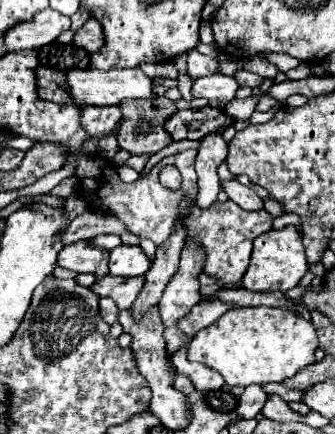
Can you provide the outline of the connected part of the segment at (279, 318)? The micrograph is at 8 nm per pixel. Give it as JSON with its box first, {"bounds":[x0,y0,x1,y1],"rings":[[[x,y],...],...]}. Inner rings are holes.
{"bounds":[187,308,317,386],"rings":[[[233,308],[217,322],[199,330],[187,346],[187,358],[217,370],[227,386],[251,386],[265,382],[283,382],[303,366],[313,364],[317,334],[311,322],[291,310],[279,308]]]}

